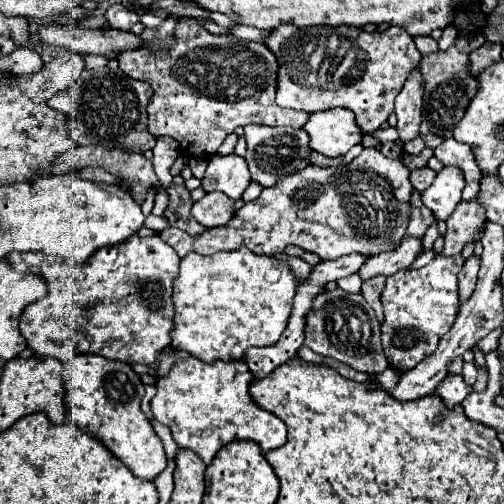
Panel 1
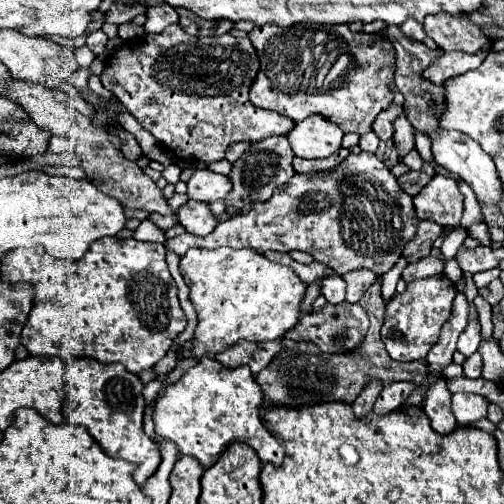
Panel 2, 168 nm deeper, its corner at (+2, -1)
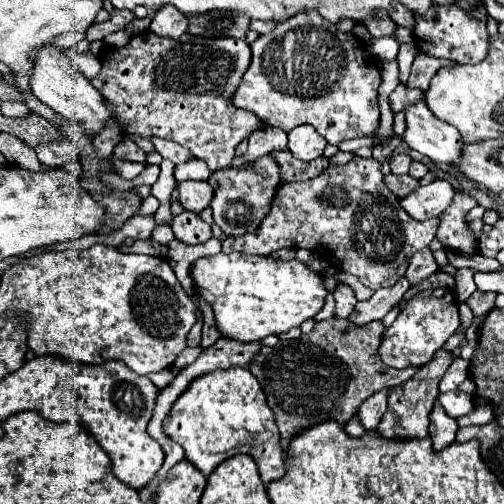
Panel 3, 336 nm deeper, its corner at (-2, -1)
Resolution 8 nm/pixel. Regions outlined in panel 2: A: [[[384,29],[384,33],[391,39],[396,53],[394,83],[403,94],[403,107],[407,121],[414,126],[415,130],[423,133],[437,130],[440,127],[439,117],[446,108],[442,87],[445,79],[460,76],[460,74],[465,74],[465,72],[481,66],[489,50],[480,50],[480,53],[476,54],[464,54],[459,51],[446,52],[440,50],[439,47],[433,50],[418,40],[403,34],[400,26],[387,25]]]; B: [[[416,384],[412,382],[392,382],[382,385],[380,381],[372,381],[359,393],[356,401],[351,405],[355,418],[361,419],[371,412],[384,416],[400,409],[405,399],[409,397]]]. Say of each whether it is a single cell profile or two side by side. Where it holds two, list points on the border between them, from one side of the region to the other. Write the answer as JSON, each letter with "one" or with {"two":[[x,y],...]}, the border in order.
{"A":{"two":[[443,50],[421,71],[421,75],[424,78],[441,87]]},"B":{"two":[[384,385],[376,395],[371,408],[372,411]]}}

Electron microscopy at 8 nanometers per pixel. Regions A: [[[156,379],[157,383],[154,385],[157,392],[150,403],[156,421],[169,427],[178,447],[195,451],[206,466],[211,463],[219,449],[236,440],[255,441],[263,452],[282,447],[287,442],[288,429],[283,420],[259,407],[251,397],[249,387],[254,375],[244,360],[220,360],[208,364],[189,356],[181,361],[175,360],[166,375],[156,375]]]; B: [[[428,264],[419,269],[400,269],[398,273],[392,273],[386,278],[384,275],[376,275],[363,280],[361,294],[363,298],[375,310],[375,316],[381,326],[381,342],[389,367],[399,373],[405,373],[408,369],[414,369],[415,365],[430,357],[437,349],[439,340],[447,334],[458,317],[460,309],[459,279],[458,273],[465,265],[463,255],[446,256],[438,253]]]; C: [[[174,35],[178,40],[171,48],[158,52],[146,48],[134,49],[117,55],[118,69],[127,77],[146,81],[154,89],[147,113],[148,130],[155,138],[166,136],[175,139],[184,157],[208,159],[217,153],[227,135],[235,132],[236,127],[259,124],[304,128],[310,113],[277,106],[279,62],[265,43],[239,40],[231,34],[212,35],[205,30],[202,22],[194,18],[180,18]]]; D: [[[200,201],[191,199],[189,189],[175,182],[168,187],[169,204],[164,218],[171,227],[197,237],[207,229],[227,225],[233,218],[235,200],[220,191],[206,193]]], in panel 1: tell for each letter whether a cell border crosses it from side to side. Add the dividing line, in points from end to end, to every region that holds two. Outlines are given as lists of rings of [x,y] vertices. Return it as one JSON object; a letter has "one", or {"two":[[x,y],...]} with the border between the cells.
{"A":"one","B":{"two":[[386,278],[379,295],[383,308],[382,322]]},"C":"one","D":{"two":[[194,202],[190,212],[203,225],[208,227]]}}

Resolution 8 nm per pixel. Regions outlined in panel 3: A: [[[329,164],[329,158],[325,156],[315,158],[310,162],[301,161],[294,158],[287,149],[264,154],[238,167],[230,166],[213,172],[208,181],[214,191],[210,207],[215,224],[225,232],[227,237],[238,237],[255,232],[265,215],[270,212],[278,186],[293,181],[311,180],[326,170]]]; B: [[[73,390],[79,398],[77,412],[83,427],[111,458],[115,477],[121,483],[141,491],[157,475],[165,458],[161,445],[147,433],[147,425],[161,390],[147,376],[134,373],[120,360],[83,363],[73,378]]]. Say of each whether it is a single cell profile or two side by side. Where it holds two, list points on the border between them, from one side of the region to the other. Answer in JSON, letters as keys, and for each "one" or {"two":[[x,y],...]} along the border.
{"A":{"two":[[272,154],[273,159],[280,168],[280,184]]},"B":"one"}

